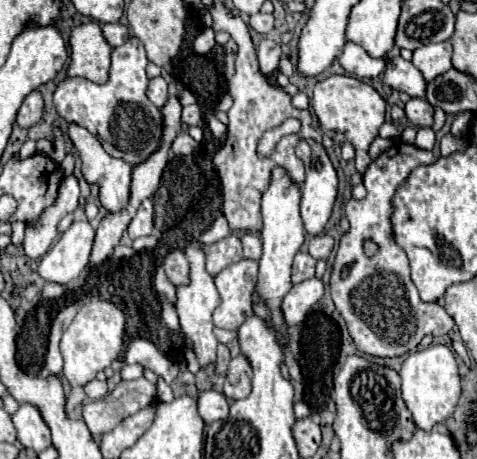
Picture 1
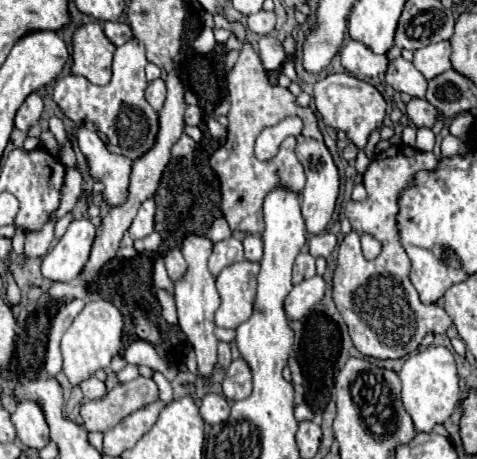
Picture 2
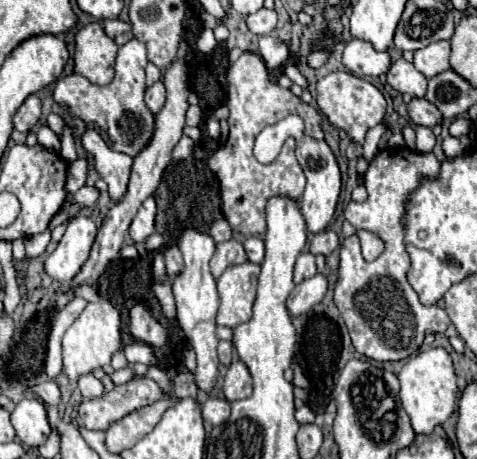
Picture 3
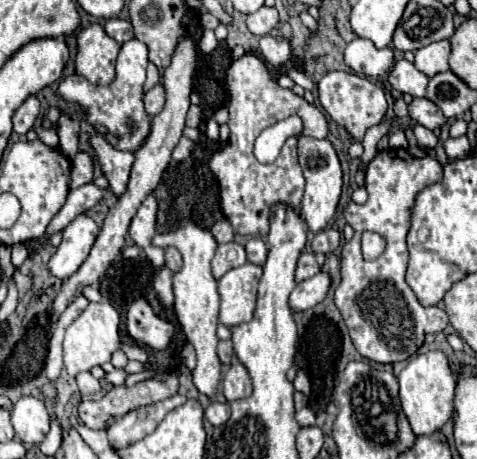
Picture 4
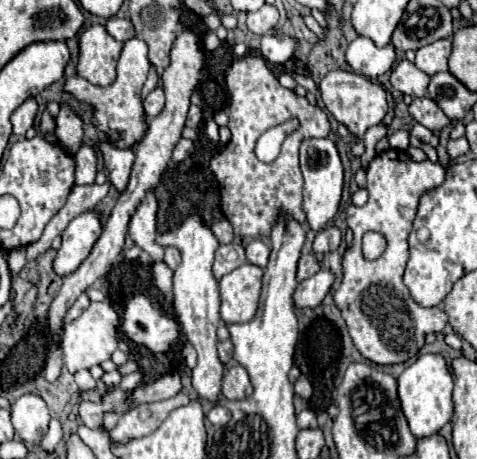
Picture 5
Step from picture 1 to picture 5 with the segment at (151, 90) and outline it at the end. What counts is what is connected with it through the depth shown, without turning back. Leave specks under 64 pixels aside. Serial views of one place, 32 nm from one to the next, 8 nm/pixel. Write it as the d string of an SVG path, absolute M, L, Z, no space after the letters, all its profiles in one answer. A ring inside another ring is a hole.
M156 88L148 94L148 98L144 100L144 110L150 116L158 116L164 110L164 90L162 88Z

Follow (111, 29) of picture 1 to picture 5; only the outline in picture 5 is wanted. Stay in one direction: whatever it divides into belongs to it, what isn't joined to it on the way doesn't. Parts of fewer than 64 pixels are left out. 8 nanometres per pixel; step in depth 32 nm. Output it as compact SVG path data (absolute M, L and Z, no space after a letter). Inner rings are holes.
M110 18L106 22L106 30L120 42L126 42L134 36L134 26L128 18Z

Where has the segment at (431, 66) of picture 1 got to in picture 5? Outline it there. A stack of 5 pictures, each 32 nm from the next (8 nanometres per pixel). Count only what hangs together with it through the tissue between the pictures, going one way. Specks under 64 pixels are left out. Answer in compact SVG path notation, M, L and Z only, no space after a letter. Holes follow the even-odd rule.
M450 38L436 40L436 42L416 50L416 62L414 64L422 72L426 72L428 76L434 76L438 72L446 72L448 70L450 50L452 50L452 40Z

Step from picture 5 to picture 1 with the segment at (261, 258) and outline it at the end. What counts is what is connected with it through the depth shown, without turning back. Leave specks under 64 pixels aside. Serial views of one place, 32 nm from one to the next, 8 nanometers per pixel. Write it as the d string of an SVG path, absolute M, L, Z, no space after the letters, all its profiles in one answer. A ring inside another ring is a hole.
M244 234L242 236L242 246L244 246L244 258L248 260L260 260L262 256L262 240L258 234Z

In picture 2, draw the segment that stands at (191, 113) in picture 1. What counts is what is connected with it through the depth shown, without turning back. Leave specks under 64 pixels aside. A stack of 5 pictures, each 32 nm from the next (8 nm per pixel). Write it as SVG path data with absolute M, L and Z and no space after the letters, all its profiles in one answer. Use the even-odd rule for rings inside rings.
M188 106L184 120L186 120L188 126L198 126L202 122L202 110L198 106Z

